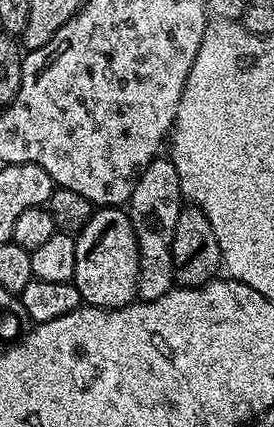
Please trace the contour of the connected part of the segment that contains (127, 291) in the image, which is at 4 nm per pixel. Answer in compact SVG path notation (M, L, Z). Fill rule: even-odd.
M121 206L98 207L97 210L95 210L94 216L88 221L88 225L84 225L84 229L78 232L74 244L76 245L76 273L74 274L72 282L76 285L83 304L91 307L126 307L129 303L135 302L138 294L138 246L136 245L136 233L132 229L130 216Z

